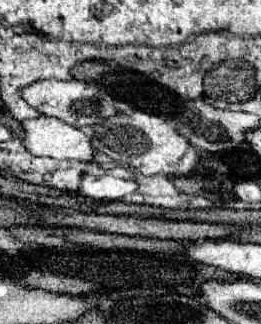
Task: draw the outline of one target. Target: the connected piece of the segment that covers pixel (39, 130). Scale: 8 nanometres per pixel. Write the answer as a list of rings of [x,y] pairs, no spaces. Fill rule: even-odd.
[[[39,116],[31,122],[21,122],[21,124],[25,130],[23,146],[33,156],[91,162],[93,156],[97,154],[91,138],[63,120]]]

